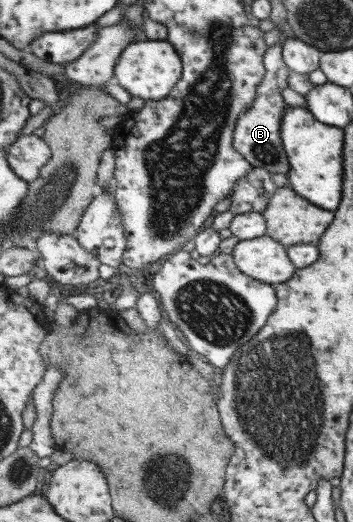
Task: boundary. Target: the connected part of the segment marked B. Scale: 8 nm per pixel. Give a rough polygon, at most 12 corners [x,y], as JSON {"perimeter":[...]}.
{"perimeter":[[284,42],[265,52],[257,101],[237,121],[234,145],[254,167],[289,173],[281,138],[289,106]]}

